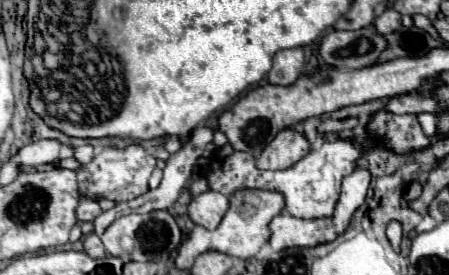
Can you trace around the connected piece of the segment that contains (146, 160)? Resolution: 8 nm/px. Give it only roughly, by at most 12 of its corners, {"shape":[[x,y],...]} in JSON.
{"shape":[[140,145],[106,147],[76,171],[80,195],[130,201],[156,159]]}

